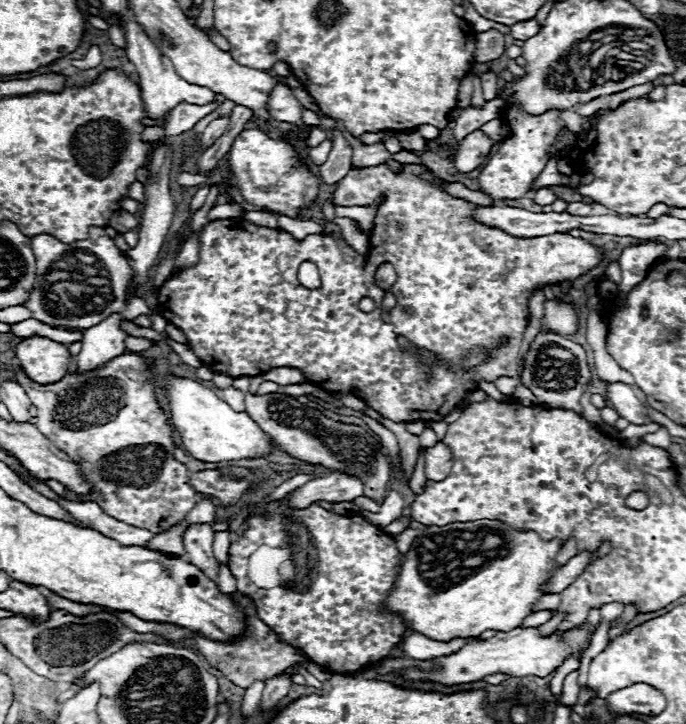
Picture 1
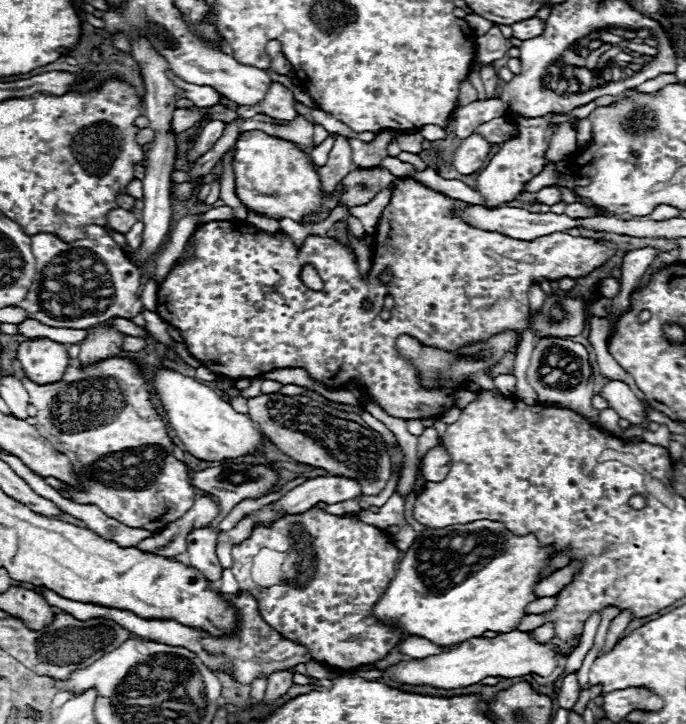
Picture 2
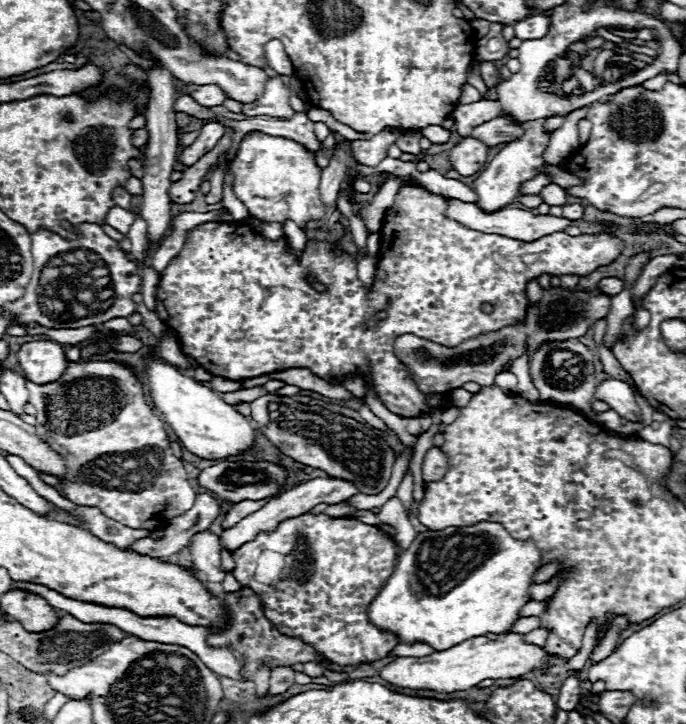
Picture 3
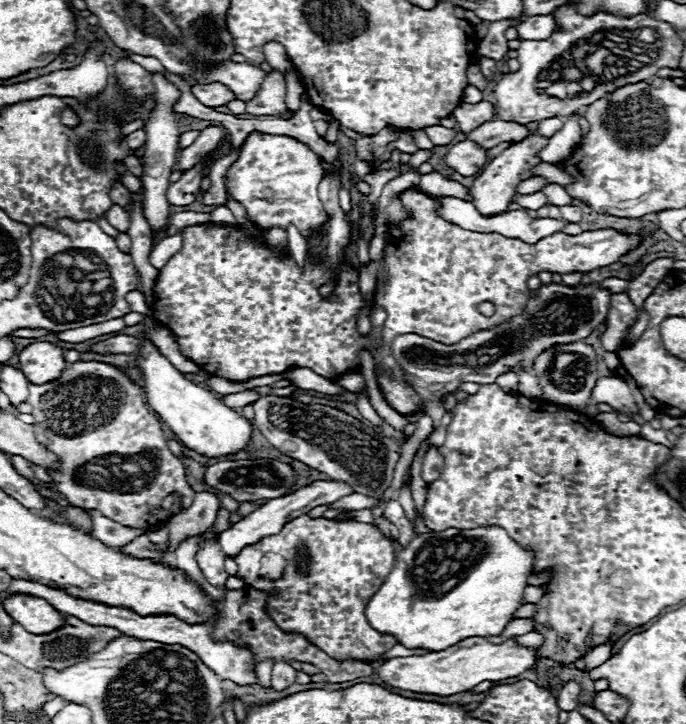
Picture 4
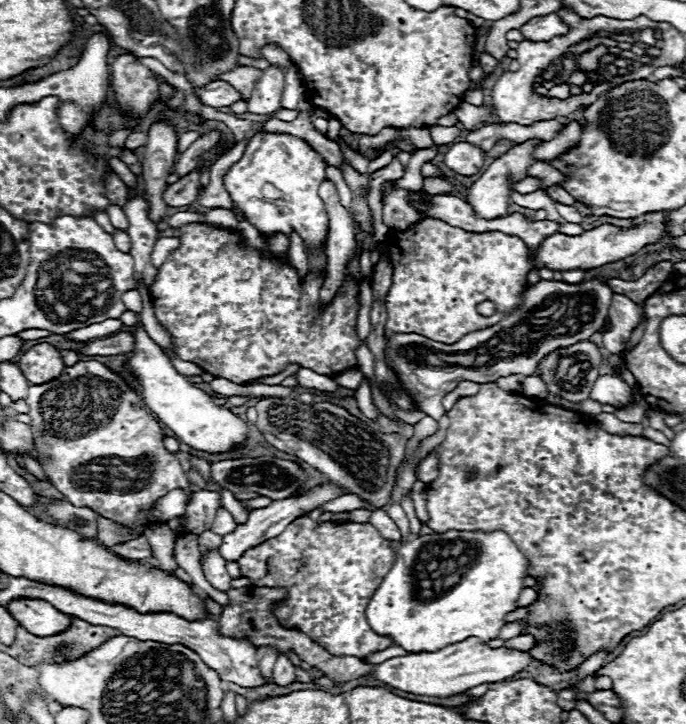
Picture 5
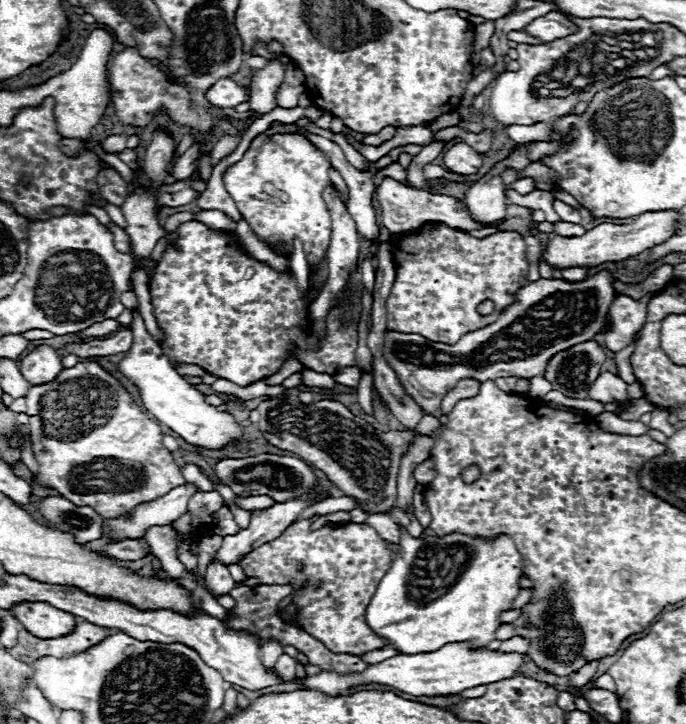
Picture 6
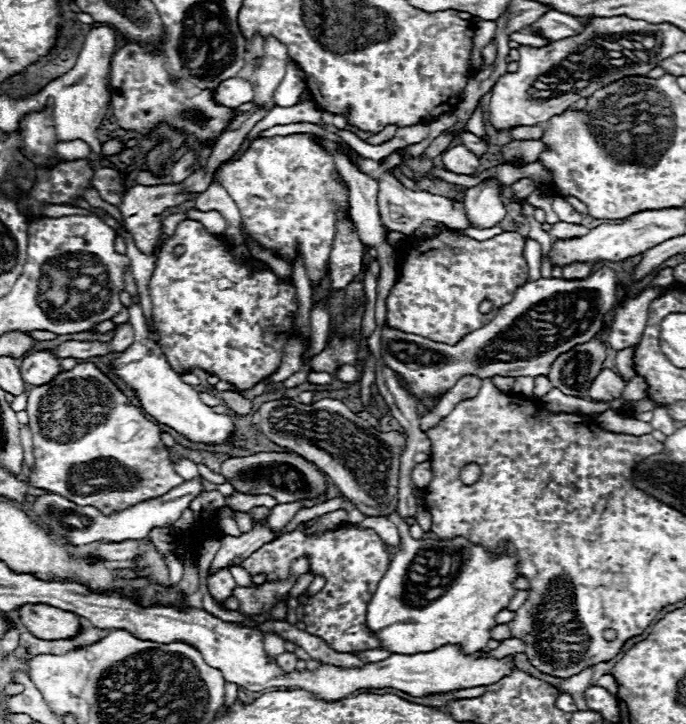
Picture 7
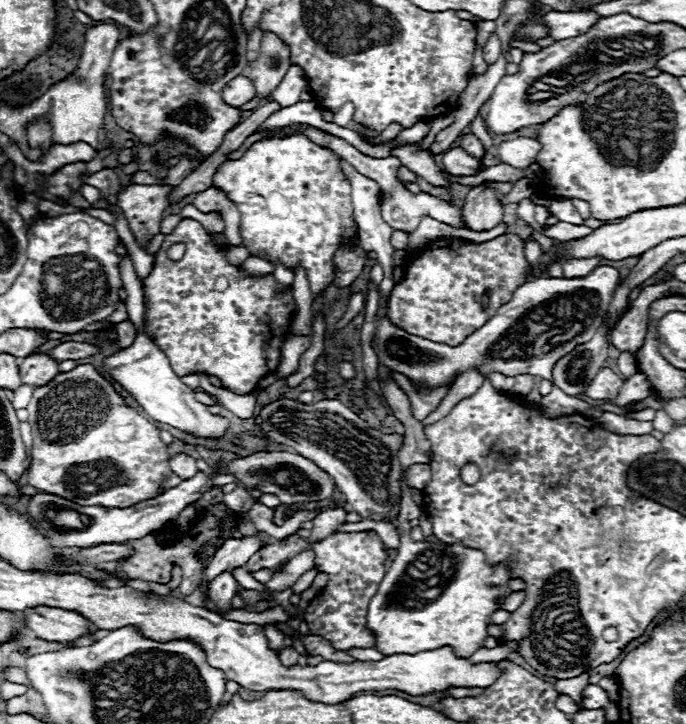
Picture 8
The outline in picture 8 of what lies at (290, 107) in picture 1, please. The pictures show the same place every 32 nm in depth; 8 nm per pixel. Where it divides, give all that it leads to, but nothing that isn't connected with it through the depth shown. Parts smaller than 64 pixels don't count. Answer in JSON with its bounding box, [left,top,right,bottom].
[250,32,290,98]

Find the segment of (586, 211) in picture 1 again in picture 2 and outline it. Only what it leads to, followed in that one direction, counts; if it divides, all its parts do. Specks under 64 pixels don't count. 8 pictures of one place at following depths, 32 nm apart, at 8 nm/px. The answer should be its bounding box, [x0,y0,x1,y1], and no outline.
[564,203,589,218]

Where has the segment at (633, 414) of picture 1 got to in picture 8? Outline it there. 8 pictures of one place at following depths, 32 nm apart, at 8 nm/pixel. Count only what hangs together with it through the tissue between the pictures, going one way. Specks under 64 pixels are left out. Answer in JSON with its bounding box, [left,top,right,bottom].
[586,368,622,400]

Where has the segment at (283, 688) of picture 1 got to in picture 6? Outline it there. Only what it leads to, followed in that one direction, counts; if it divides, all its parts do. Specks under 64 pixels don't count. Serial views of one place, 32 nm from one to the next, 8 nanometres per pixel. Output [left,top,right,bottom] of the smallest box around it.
[276,654,296,678]

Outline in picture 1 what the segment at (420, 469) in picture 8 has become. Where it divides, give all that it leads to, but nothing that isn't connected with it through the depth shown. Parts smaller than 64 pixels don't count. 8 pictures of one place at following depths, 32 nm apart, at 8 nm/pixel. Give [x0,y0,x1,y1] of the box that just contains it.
[426,442,452,480]

